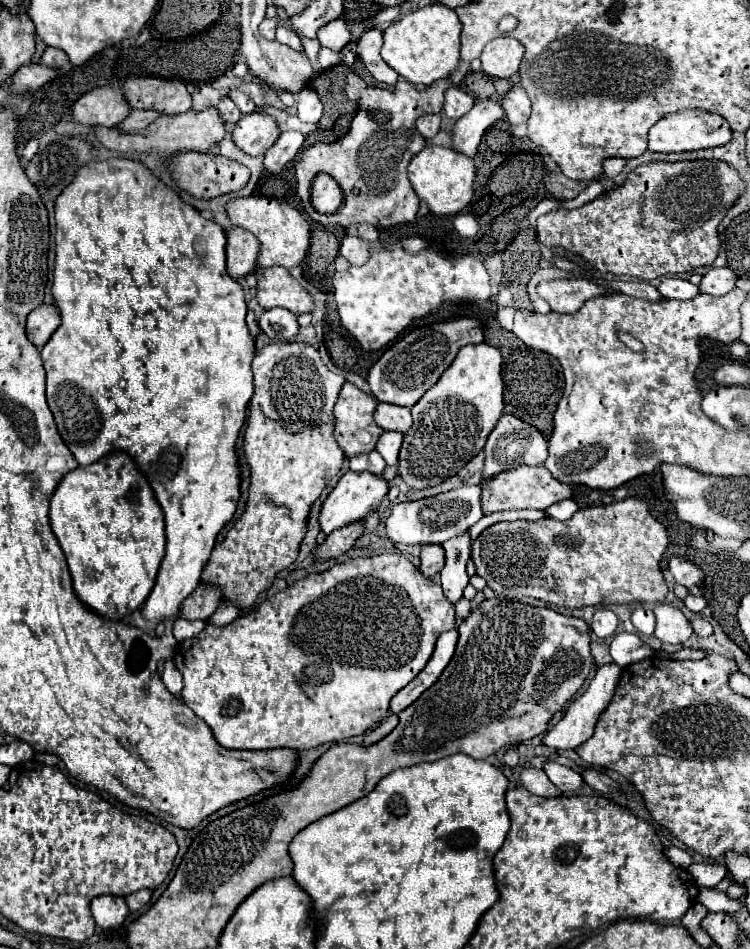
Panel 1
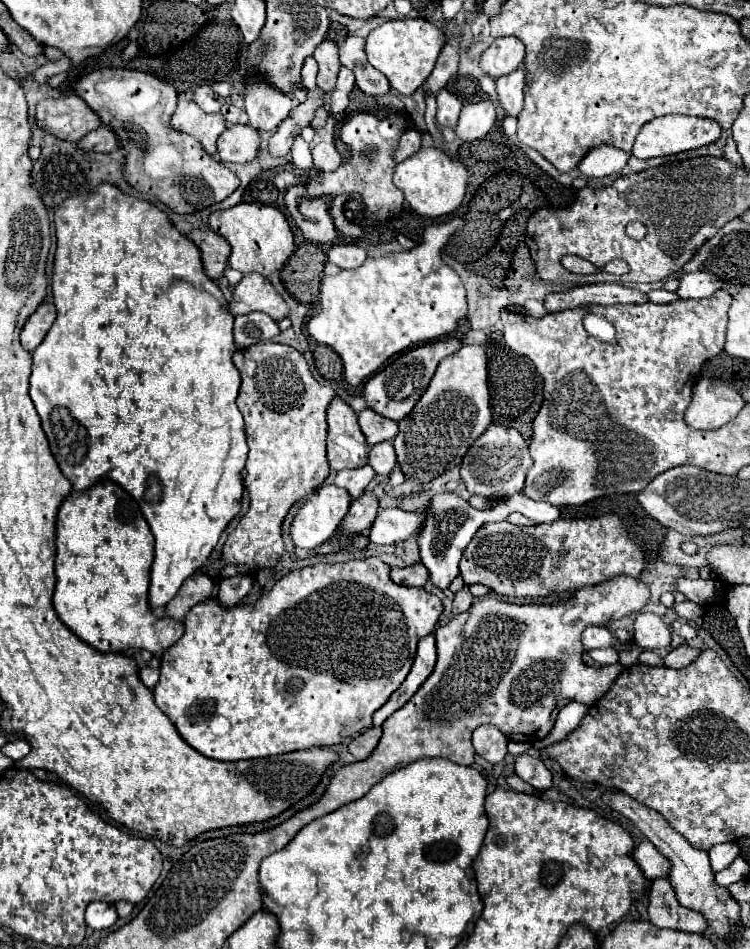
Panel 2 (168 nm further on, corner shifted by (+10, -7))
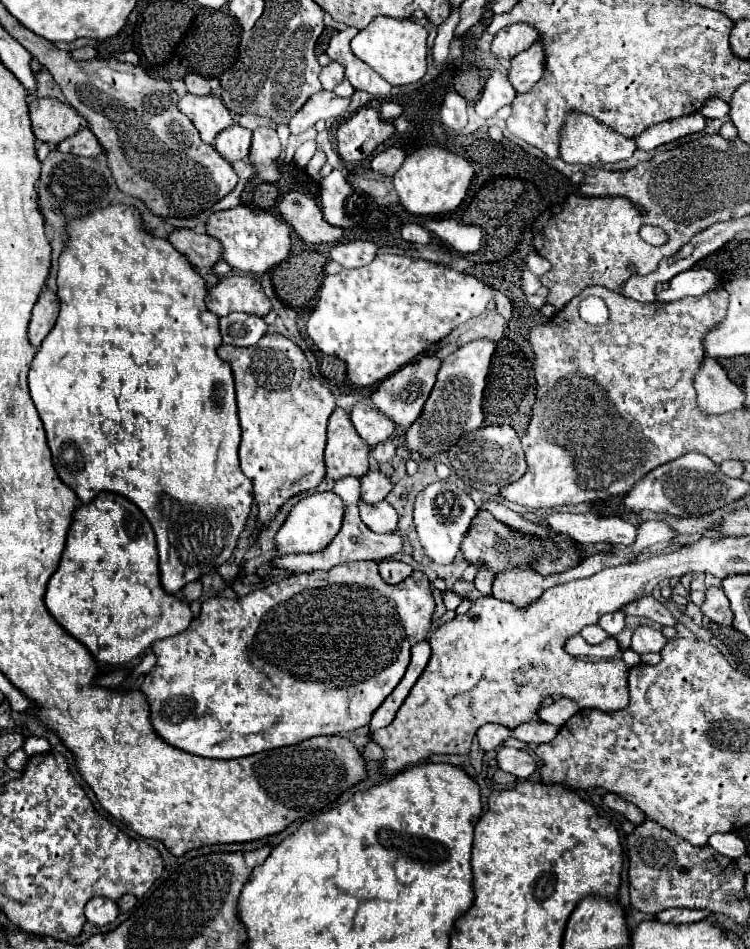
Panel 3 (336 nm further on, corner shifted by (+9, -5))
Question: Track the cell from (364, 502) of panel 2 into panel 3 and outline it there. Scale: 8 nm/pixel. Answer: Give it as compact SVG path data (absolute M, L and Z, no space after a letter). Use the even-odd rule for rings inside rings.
M368 471L360 479L360 483L362 483L362 499L366 503L378 503L392 491L392 483L382 471Z

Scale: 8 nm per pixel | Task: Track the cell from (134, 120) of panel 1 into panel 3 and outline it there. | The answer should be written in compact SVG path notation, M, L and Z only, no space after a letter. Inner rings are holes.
M88 127L80 129L76 135L58 143L56 149L62 151L62 153L74 153L74 155L80 155L80 157L98 157L104 151L100 147L98 139L94 137L94 133Z

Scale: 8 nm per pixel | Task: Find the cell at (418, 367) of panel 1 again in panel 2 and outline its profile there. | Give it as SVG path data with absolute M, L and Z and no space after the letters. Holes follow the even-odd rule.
M437 339L437 341L431 341L431 345L419 345L419 347L407 349L397 359L393 359L389 365L385 365L381 371L377 371L371 379L367 379L367 383L363 387L363 399L365 399L367 407L383 417L401 421L405 415L409 415L409 411L415 407L417 399L425 393L439 361L445 359L447 355L459 351L461 347L463 347L463 343L459 339Z

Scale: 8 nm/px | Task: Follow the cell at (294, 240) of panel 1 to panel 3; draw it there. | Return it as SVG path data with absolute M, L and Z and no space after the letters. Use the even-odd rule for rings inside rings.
M246 205L216 211L206 223L206 233L220 241L222 259L230 267L252 275L264 275L274 265L282 263L290 253L290 227L272 211L250 209Z

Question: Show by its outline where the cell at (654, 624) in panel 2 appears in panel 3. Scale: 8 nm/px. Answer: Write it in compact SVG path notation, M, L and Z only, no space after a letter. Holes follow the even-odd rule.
M644 625L634 631L630 649L634 649L638 655L644 655L644 653L658 653L664 645L666 645L666 637L658 629Z

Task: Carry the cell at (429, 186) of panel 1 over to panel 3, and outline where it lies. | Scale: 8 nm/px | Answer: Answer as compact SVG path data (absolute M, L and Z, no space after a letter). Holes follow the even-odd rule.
M426 145L418 151L410 153L404 159L402 167L392 177L392 185L394 185L394 191L396 191L402 207L408 213L444 215L444 213L454 211L464 201L472 175L474 175L474 169L464 157L460 157L452 151L446 151L442 147L436 147L436 145Z

